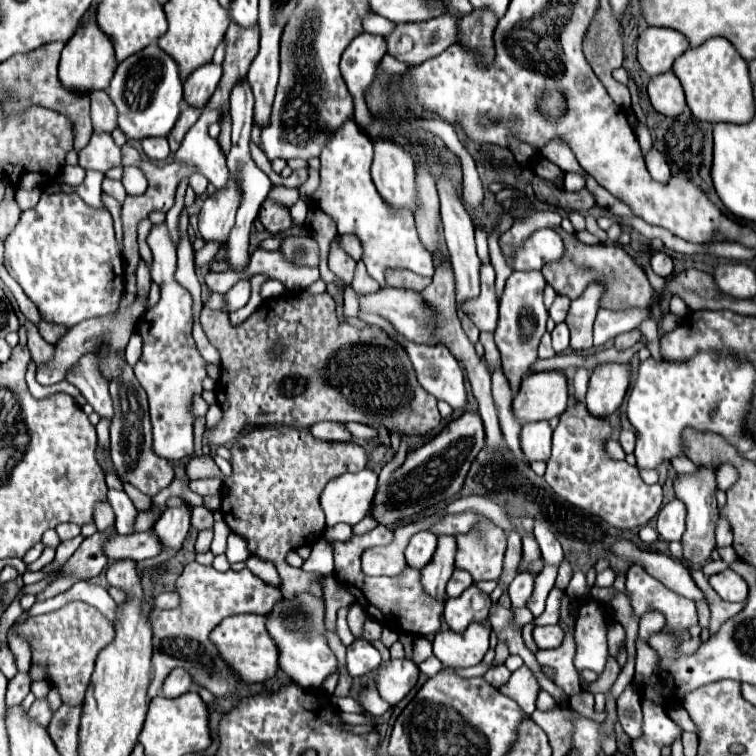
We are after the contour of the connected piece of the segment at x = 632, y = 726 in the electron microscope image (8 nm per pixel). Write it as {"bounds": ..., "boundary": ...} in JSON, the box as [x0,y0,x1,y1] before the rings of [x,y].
{"bounds":[617,685,643,739],"boundary":[[[629,685],[623,695],[617,699],[617,715],[619,715],[619,721],[625,729],[625,733],[631,737],[631,739],[637,739],[641,737],[643,733],[643,713],[641,713],[641,699],[639,699],[639,693],[633,685]]]}

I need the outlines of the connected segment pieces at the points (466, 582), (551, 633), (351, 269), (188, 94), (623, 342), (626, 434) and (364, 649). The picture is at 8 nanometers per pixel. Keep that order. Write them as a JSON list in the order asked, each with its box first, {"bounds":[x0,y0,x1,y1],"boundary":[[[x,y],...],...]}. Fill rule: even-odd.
[{"bounds":[447,569,473,597],"boundary":[[[455,569],[455,571],[453,571],[453,577],[451,577],[449,583],[447,583],[447,595],[449,595],[449,597],[457,597],[457,595],[461,595],[471,583],[473,583],[473,579],[471,579],[469,573],[465,573],[465,571],[461,571],[461,569]]]},{"bounds":[533,625,563,649],"boundary":[[[547,625],[547,627],[535,627],[533,629],[533,639],[539,649],[555,649],[561,645],[563,629],[559,625]]]},{"bounds":[329,237,355,285],"boundary":[[[339,237],[331,243],[331,253],[329,253],[329,269],[345,283],[349,285],[353,281],[353,273],[355,273],[355,259],[349,257],[343,249],[337,249],[337,241]]]},{"bounds":[185,61,223,107],"boundary":[[[213,61],[195,69],[185,79],[185,101],[189,105],[205,107],[205,101],[209,101],[209,97],[217,89],[217,83],[219,83],[221,75],[223,75],[223,67],[215,65]]]},{"bounds":[615,329,641,351],"boundary":[[[633,329],[633,331],[629,331],[629,333],[623,333],[623,335],[619,335],[619,337],[615,339],[615,349],[625,351],[625,349],[633,347],[639,339],[641,339],[641,331],[637,331],[637,329]]]},{"bounds":[619,429,635,455],"boundary":[[[621,429],[621,433],[619,433],[619,443],[621,443],[621,447],[623,447],[623,451],[625,451],[627,455],[633,453],[633,449],[635,449],[633,431],[631,431],[631,429]]]},{"bounds":[347,639,381,677],"boundary":[[[355,639],[347,647],[347,671],[351,677],[361,677],[369,673],[369,669],[377,669],[381,665],[381,653],[365,639]]]}]

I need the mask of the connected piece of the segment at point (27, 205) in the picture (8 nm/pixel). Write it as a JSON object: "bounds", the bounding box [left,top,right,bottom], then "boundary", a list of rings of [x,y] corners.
{"bounds":[15,189,41,211],"boundary":[[[19,189],[19,191],[15,193],[15,201],[17,201],[17,205],[19,205],[21,211],[31,209],[31,207],[39,201],[39,197],[41,197],[41,189],[33,189],[33,191],[23,191],[23,189]]]}

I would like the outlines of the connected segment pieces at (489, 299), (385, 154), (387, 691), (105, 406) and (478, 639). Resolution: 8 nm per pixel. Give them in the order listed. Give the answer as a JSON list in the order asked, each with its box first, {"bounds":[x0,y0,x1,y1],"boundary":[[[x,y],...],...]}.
[{"bounds":[465,265,499,333],"boundary":[[[491,265],[481,267],[481,293],[477,299],[465,303],[465,311],[479,331],[495,333],[499,321],[499,303],[495,293],[495,271]]]},{"bounds":[371,137,415,211],"boundary":[[[385,137],[375,139],[373,149],[375,149],[375,157],[371,165],[371,177],[373,177],[377,191],[393,207],[407,207],[413,211],[415,207],[415,165],[413,165],[411,153],[403,145],[395,143],[393,139],[385,139]]]},{"bounds":[377,659,419,705],"boundary":[[[389,659],[385,661],[385,673],[377,681],[379,695],[395,705],[399,703],[419,681],[419,667],[407,659]]]},{"bounds":[65,353,113,419],"boundary":[[[85,353],[79,359],[79,363],[67,373],[65,381],[75,385],[83,393],[83,397],[95,409],[95,413],[111,419],[113,405],[109,397],[109,381],[101,375],[99,357],[95,353]]]},{"bounds":[433,623,489,667],"boundary":[[[471,623],[463,633],[439,631],[433,653],[445,667],[473,667],[489,651],[489,629],[485,623]]]}]

